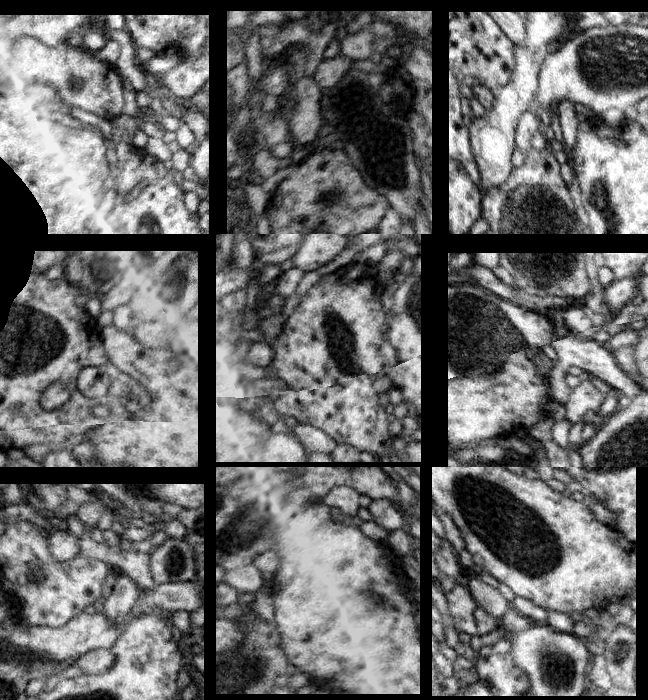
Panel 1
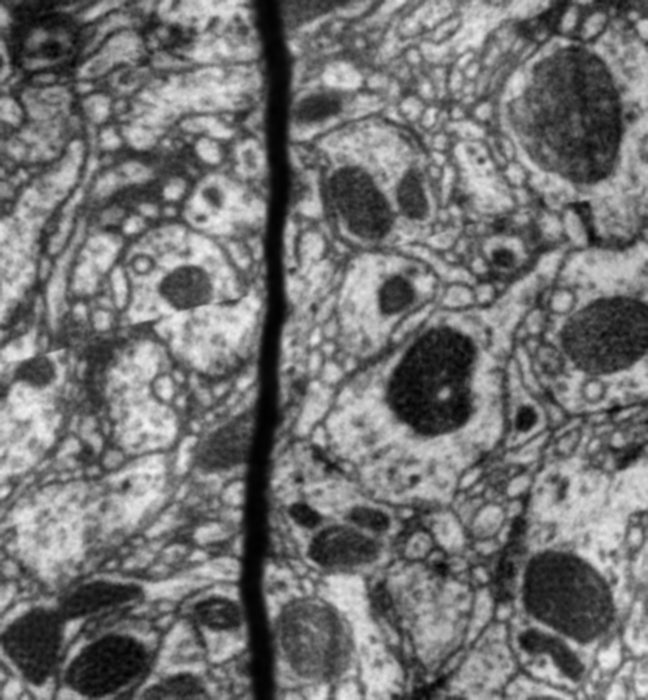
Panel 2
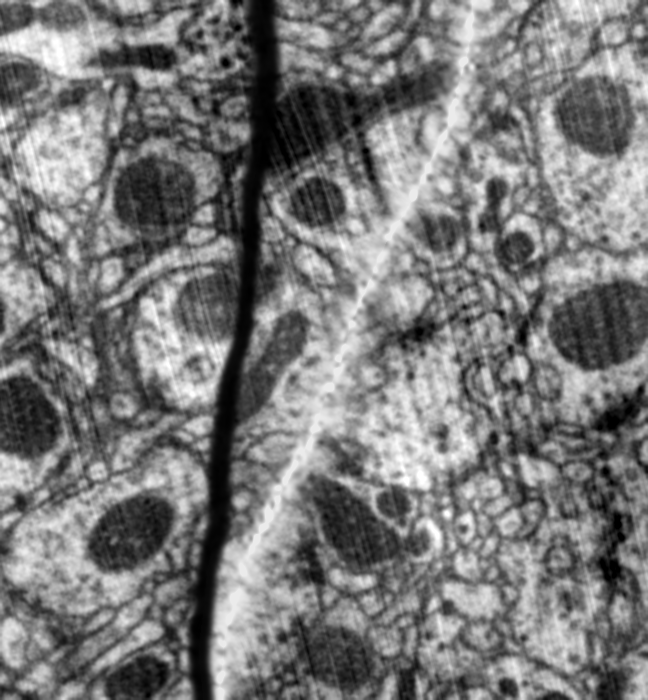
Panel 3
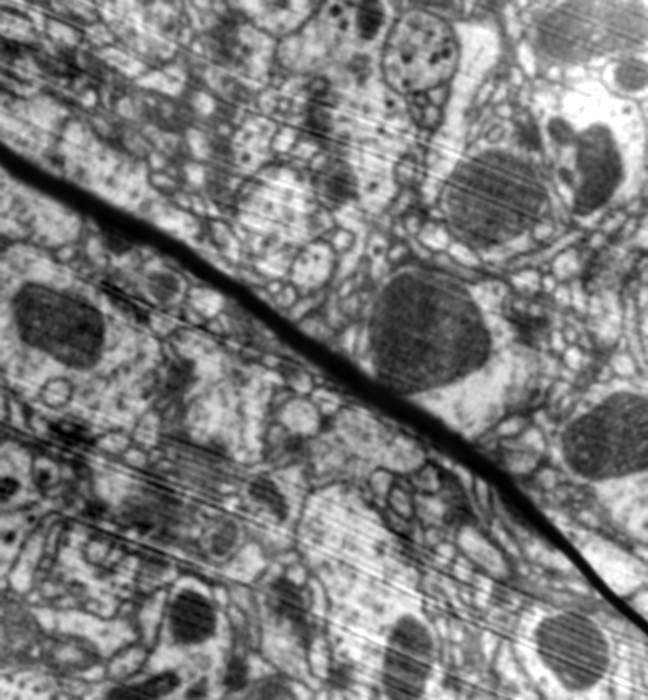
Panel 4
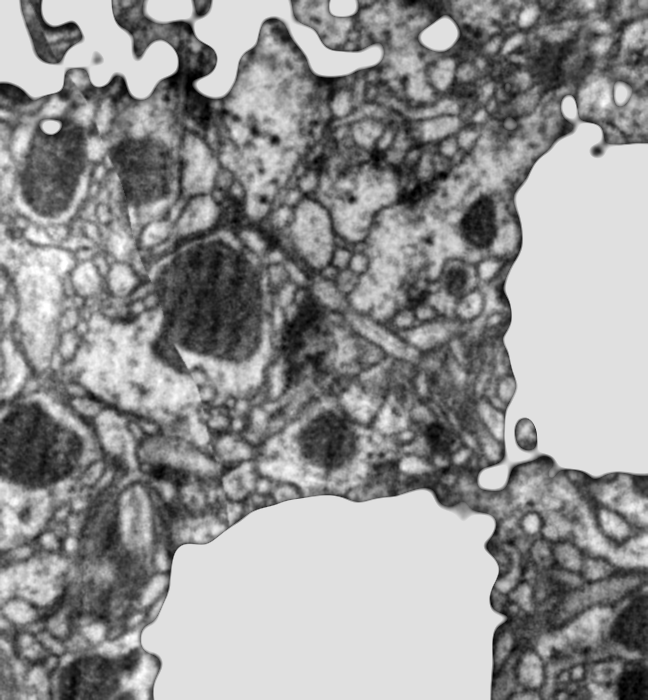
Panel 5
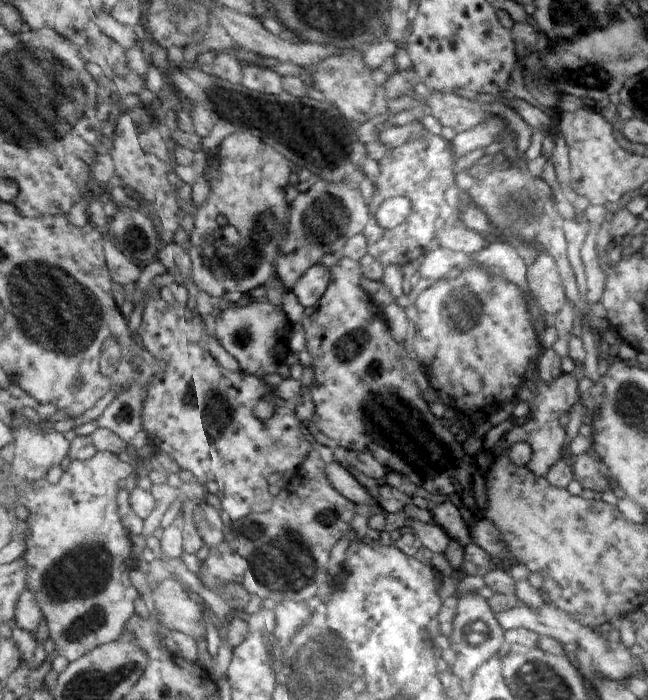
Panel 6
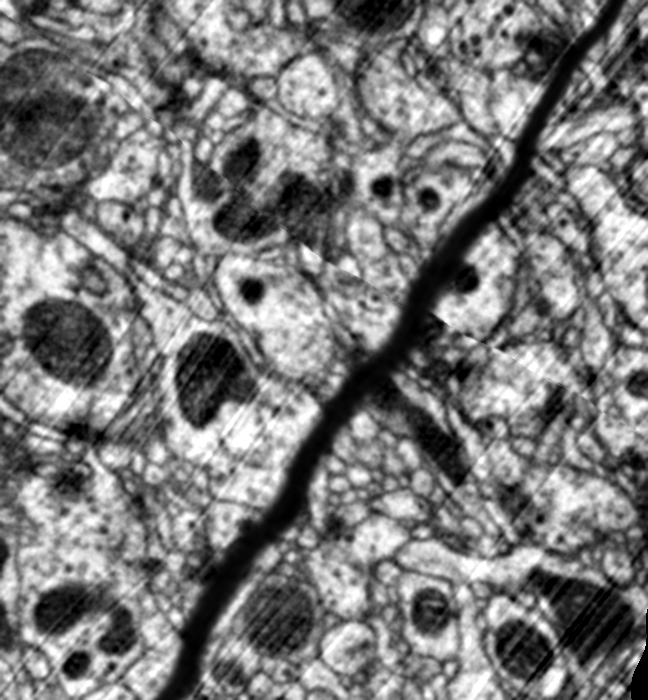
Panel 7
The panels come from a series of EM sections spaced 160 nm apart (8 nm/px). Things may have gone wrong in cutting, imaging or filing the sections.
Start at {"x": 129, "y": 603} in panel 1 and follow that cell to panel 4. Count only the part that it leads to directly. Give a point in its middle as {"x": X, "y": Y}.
{"x": 148, "y": 619}

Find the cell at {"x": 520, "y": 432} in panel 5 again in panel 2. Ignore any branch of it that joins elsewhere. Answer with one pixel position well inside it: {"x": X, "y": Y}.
{"x": 628, "y": 295}

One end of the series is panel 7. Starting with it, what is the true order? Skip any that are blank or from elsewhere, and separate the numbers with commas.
7, 2, 6, 3, 1, 4, 5

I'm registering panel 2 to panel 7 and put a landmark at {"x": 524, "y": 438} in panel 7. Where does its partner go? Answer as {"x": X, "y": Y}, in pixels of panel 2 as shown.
{"x": 116, "y": 457}

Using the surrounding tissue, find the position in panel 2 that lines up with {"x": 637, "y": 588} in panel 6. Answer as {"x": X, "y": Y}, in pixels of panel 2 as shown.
{"x": 12, "y": 568}

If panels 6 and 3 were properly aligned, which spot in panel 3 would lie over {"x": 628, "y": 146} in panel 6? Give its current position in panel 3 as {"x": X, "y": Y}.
{"x": 32, "y": 132}

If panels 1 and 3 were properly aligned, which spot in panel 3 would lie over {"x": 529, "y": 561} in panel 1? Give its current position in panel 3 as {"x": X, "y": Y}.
{"x": 118, "y": 564}

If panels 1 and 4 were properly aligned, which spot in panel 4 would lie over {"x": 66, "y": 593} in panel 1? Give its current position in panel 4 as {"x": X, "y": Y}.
{"x": 112, "y": 579}

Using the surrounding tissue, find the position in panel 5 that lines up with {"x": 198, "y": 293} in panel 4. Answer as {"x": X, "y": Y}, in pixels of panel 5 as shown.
{"x": 458, "y": 298}

